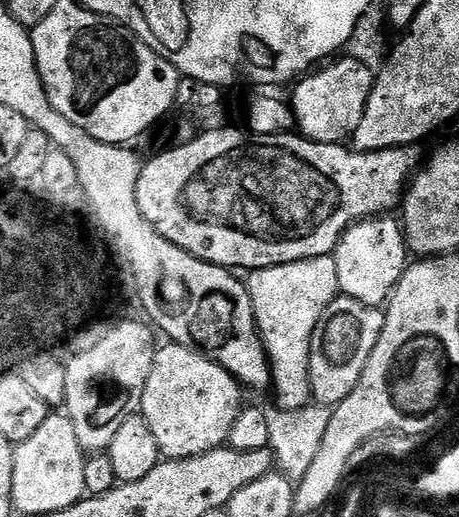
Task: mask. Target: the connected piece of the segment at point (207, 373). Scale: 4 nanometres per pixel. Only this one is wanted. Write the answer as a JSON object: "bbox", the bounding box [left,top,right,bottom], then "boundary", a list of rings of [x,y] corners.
{"bbox":[139,342,241,459],"boundary":[[[169,342],[168,347],[160,347],[152,358],[152,368],[148,373],[142,390],[139,392],[139,414],[143,415],[146,425],[150,425],[150,433],[154,433],[154,441],[160,446],[160,454],[164,459],[185,459],[191,455],[202,453],[221,446],[228,438],[228,431],[232,428],[232,420],[241,410],[241,384],[236,378],[222,369],[213,359],[200,354],[199,350],[191,346]]]}

